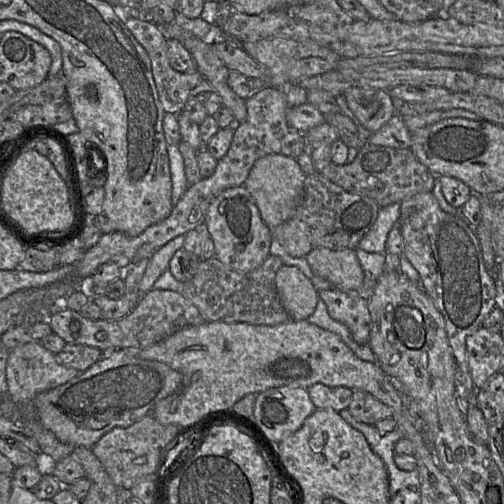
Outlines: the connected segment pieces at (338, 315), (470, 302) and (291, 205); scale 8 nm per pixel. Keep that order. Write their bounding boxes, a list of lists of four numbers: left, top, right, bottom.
[[318,288,372,344],[398,192,499,396],[244,154,306,229]]

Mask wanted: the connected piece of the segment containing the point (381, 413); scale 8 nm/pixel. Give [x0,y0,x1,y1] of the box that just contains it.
[349,389,393,425]

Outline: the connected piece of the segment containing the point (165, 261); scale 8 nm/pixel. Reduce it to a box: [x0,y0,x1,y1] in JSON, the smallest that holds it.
[138,234,185,294]

